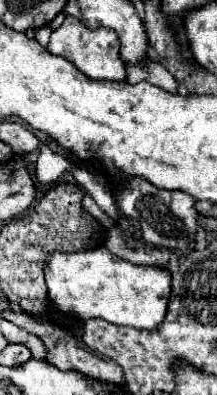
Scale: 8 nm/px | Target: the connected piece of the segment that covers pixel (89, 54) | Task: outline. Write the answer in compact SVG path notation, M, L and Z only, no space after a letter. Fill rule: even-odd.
M66 16L66 20L58 30L52 32L50 42L46 46L52 54L62 56L66 60L70 60L82 74L86 74L88 78L94 80L116 80L122 82L126 76L126 66L122 64L120 56L118 56L118 36L114 36L114 30L110 28L96 28L90 30L86 28L80 20L74 20L72 16Z

